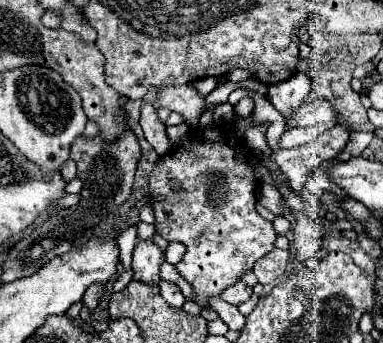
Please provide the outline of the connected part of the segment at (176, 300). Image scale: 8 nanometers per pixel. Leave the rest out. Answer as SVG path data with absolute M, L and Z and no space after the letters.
M161 280L161 282L159 282L159 288L161 288L161 296L165 298L167 304L171 304L171 306L175 306L175 308L181 308L181 306L183 306L185 296L183 296L183 292L179 290L177 284Z

